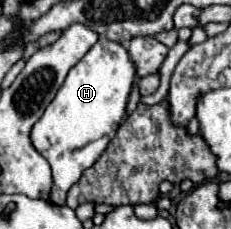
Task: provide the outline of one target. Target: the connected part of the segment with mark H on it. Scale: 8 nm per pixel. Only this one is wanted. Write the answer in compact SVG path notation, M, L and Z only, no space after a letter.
M101 37L87 55L71 67L57 97L31 131L33 147L49 161L53 173L51 201L65 205L65 195L75 185L83 169L91 167L115 137L125 115L127 99L135 81L135 65L121 43Z

